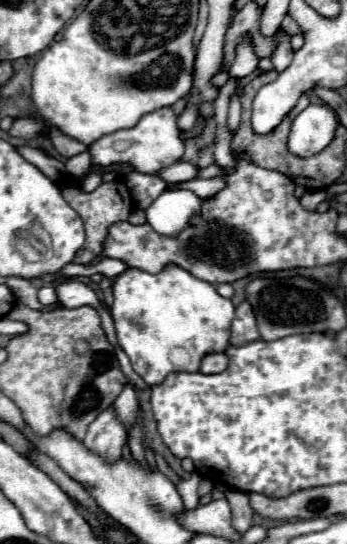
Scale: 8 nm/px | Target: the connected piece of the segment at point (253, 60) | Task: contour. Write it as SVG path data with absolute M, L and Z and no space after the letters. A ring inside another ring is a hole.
M243 37L243 41L239 43L237 47L237 57L235 57L235 63L233 67L229 69L229 75L235 77L235 79L243 79L247 75L251 75L255 69L257 69L257 63L259 63L259 57L255 55L249 37Z

